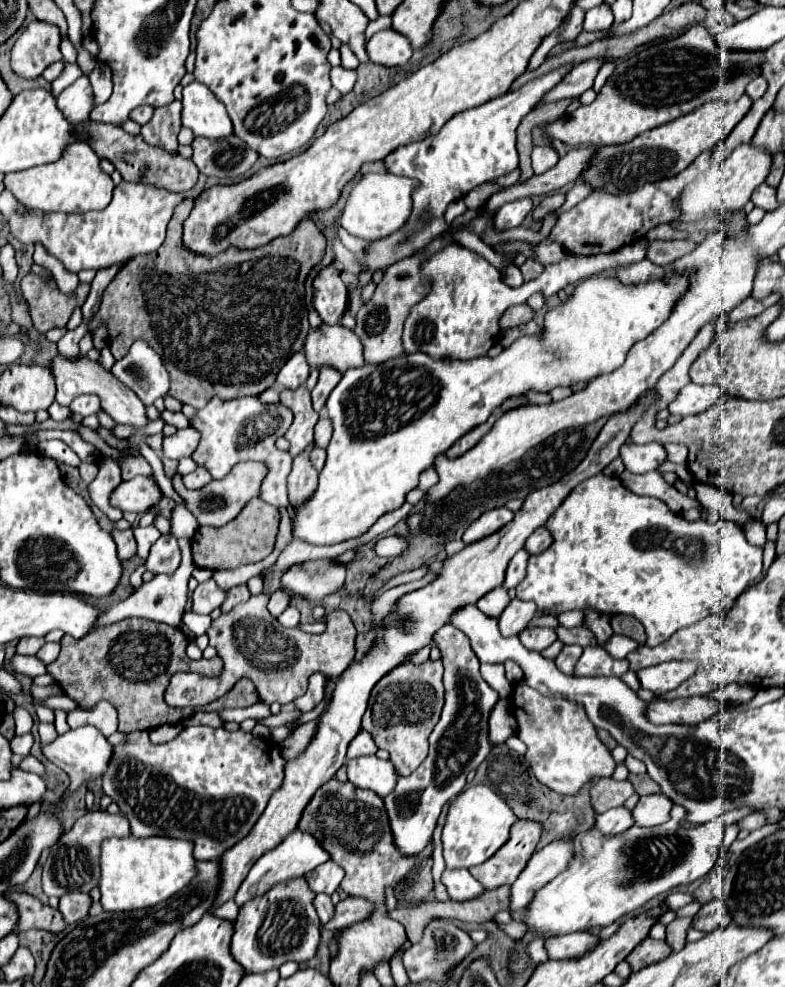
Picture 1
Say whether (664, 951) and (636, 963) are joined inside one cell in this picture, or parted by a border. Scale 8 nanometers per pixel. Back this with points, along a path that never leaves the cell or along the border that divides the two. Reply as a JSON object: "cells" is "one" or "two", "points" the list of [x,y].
{"cells":"one","points":[[643,951]]}

